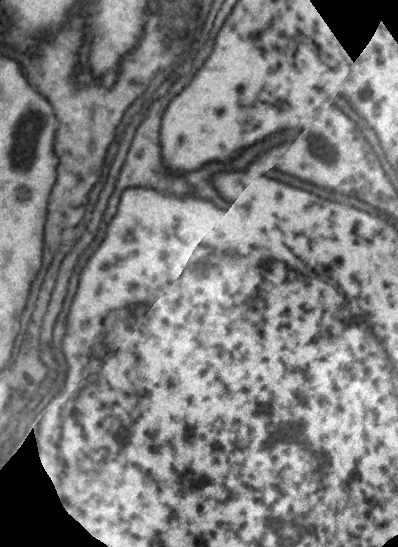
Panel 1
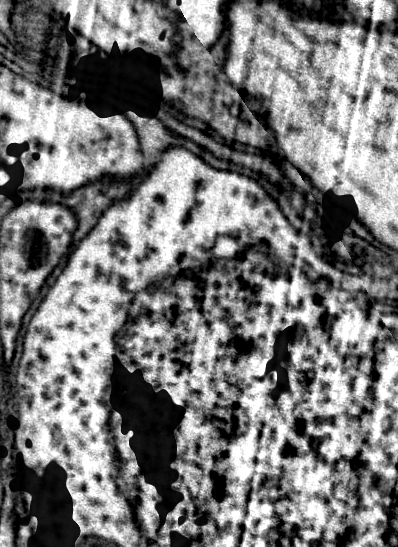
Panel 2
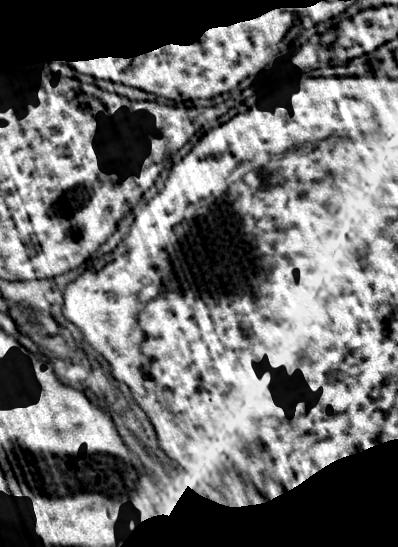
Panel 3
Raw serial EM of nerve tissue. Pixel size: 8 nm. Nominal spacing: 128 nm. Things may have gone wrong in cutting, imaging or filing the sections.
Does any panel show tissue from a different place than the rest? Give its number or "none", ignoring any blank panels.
none

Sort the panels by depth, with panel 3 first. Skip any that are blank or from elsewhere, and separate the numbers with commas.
3, 1, 2

